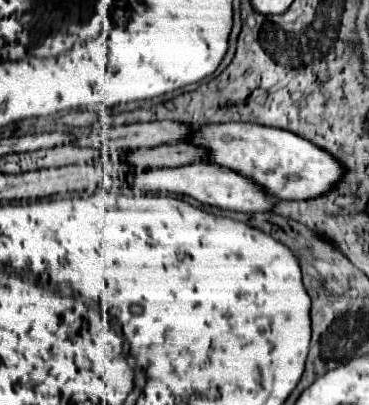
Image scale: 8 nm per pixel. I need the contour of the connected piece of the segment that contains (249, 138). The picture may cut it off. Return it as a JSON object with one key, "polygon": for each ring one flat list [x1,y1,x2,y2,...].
{"polygon":[[220,123,200,127,188,141,208,147,212,163,254,179,278,199,316,199,316,195,332,191,332,187,336,187,336,183,340,183,346,175,346,167,338,159,332,159,328,151,322,151,308,139,286,129,256,123]]}

